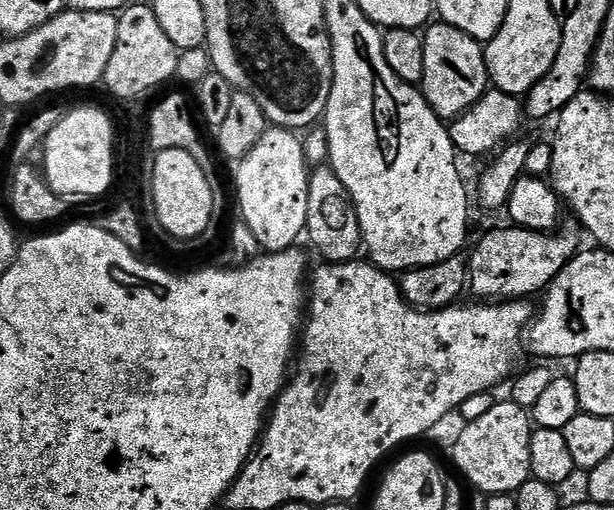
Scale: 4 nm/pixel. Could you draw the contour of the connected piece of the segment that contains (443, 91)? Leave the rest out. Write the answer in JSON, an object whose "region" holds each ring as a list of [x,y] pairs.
{"region":[[[441,20],[425,27],[422,43],[424,44],[424,76],[420,83],[422,95],[439,118],[443,120],[459,118],[464,111],[471,110],[485,96],[491,85],[483,43],[460,32],[460,28],[449,26],[447,22]]]}

